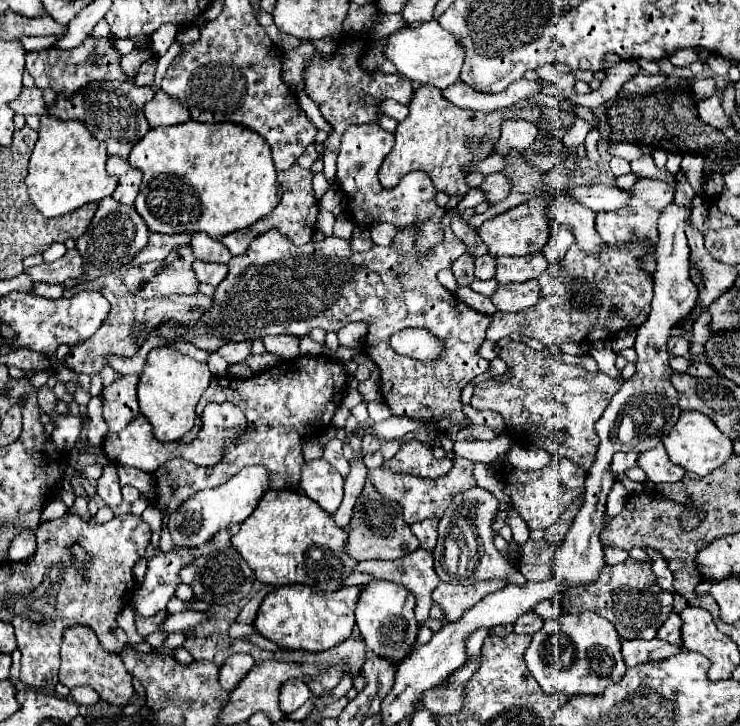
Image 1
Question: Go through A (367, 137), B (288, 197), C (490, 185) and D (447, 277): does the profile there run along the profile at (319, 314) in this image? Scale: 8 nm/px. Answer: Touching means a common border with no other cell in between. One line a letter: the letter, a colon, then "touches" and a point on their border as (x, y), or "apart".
A: touches (442, 238)
B: touches (276, 231)
C: touches (483, 193)
D: touches (441, 284)

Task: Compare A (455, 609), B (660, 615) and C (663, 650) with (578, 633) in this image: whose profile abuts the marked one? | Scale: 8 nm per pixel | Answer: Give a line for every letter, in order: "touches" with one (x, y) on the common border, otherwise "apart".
A: apart
B: touches (599, 616)
C: touches (621, 654)

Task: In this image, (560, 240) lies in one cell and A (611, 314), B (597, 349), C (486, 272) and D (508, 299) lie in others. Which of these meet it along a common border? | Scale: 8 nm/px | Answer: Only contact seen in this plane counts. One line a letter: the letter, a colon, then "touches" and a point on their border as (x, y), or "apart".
A: touches (563, 257)
B: apart
C: apart
D: apart

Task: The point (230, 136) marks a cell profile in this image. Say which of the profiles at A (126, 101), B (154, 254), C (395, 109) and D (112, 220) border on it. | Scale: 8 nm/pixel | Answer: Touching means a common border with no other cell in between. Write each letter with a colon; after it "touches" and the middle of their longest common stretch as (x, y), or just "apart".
A: touches (137, 142)
B: touches (170, 234)
C: apart
D: touches (141, 218)

